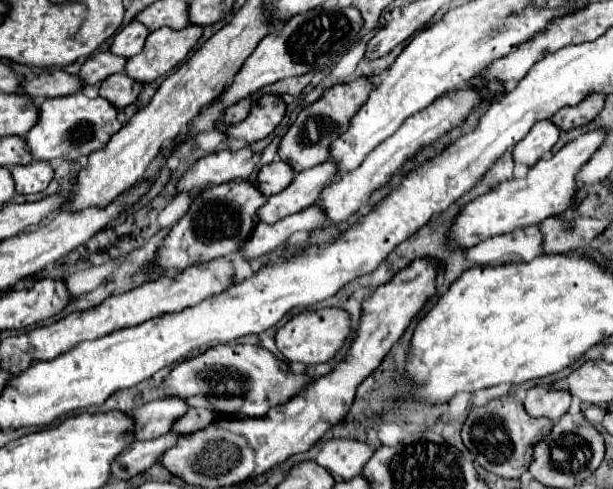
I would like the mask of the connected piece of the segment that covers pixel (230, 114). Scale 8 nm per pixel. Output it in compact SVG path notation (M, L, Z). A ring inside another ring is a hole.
M247 96L245 100L239 100L239 102L231 104L231 106L227 106L225 108L225 114L223 114L223 122L225 124L241 122L243 118L247 118L247 114L251 110L251 104L253 104L253 100L251 100L251 96Z

